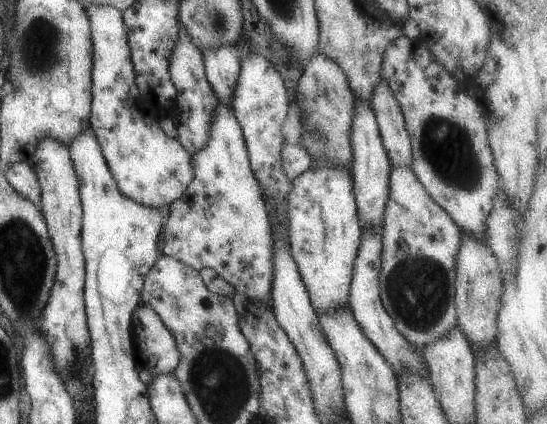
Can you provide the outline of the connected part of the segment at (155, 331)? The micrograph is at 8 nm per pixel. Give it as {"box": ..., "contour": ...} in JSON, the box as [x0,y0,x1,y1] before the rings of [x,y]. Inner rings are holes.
{"box":[129,305,178,386],"contour":[[[138,305],[131,314],[129,326],[132,358],[137,372],[137,377],[145,386],[149,385],[153,378],[163,374],[173,373],[178,364],[178,353],[171,334],[161,323],[159,316],[148,305]]]}

